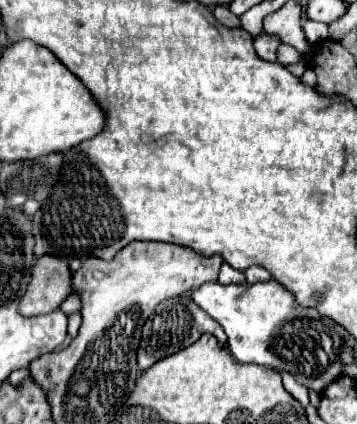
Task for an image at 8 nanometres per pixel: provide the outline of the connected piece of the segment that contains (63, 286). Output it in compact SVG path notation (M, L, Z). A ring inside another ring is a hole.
M42 255L32 267L32 279L20 299L20 315L32 317L52 313L70 295L72 273L64 257Z

